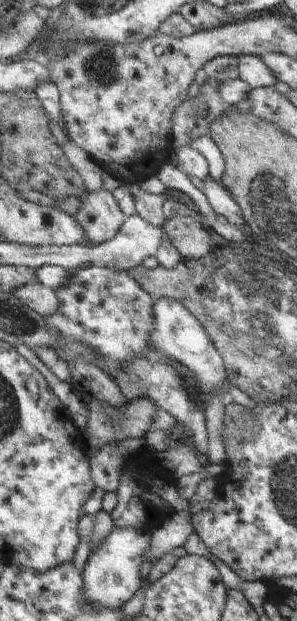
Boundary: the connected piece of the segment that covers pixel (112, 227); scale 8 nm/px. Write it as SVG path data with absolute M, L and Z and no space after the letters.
M102 189L80 197L78 216L84 220L79 225L87 233L87 242L97 245L117 236L128 218L112 193Z

